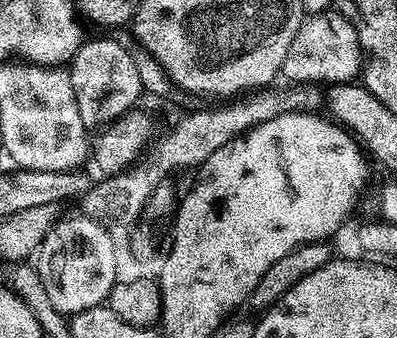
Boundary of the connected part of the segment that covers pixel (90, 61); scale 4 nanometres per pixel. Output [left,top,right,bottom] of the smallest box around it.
[70,36,142,128]

